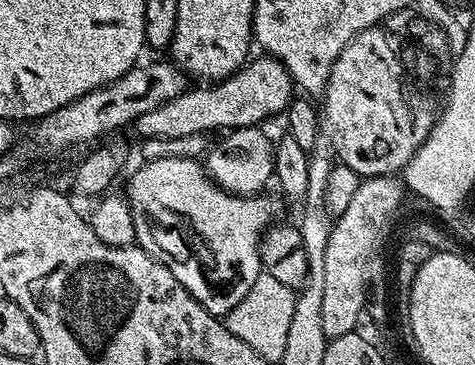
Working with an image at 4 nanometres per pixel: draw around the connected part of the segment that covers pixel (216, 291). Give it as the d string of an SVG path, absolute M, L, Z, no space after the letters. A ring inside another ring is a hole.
M163 157L160 160L150 159L143 162L144 165L131 177L128 185L128 193L126 192L126 200L128 206L131 207L131 218L134 219L135 244L144 249L156 261L161 262L176 281L182 283L191 295L200 305L206 307L208 313L219 317L227 316L233 307L245 298L250 291L250 287L254 285L254 280L262 275L263 265L260 259L260 240L264 232L273 222L274 205L266 195L241 195L226 192L215 181L213 181L205 171L203 164L191 157Z

